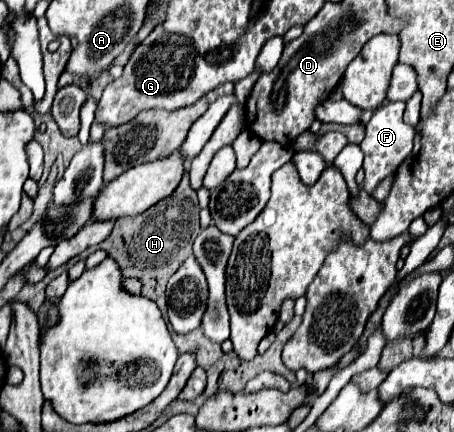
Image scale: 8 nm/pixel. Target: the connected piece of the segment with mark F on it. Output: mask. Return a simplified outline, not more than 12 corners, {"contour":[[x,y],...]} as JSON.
{"contour":[[386,102],[366,124],[362,188],[372,192],[412,152],[404,102]]}

